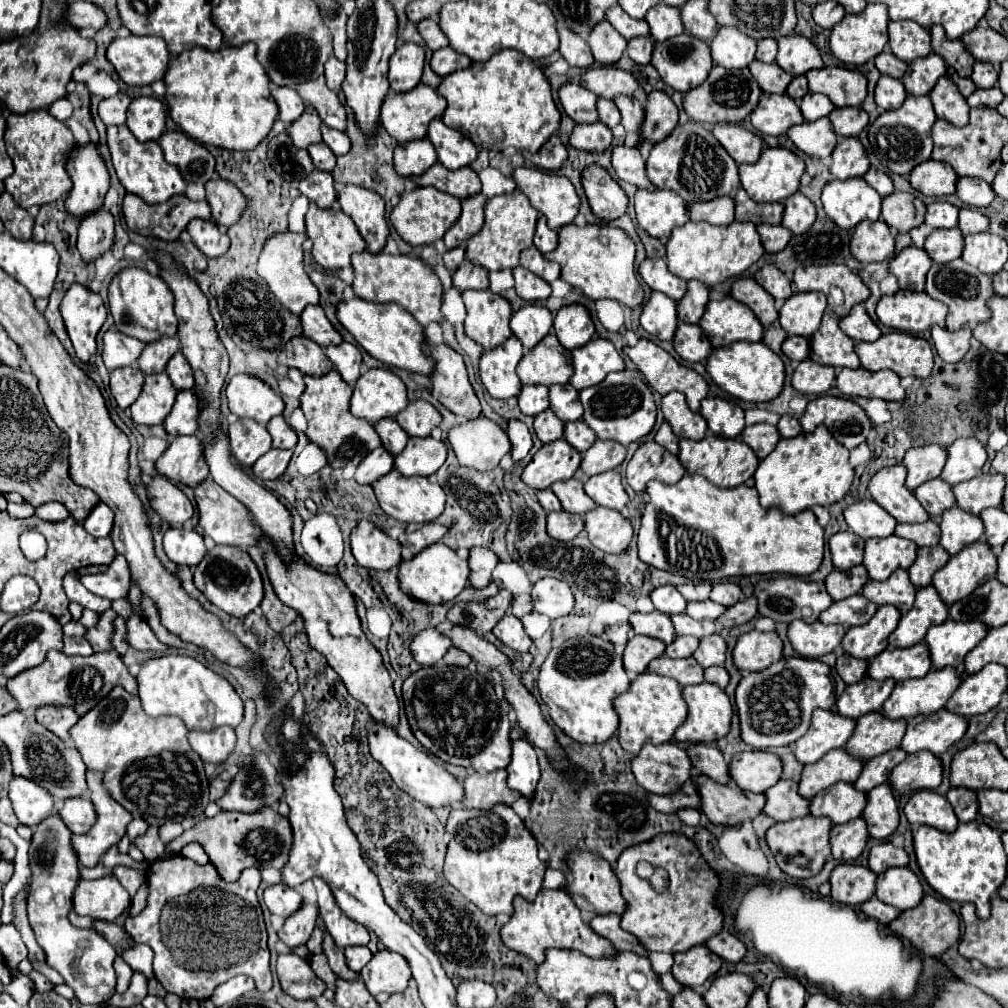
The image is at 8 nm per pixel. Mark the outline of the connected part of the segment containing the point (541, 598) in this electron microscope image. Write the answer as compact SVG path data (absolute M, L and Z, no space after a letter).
M541 579L533 585L531 591L533 611L557 619L573 611L573 593L565 581L559 579Z

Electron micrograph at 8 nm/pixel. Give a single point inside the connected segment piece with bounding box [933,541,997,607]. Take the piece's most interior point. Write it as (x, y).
(975, 564)

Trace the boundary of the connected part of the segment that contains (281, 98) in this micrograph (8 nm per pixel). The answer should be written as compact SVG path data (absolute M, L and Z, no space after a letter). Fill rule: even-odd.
M273 87L271 95L279 107L279 119L281 121L295 121L301 113L303 113L303 99L299 97L299 93L291 87Z

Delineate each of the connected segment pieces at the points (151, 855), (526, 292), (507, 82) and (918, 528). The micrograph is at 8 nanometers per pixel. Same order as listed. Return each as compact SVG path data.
M149 827L145 835L141 835L133 841L133 845L145 855L147 861L161 857L165 853L165 843L159 837L159 827Z
M515 267L513 269L513 275L515 275L515 291L521 299L525 301L543 301L551 295L551 285L547 281L543 281L541 277L537 277L535 273L527 271L525 267Z
M513 49L499 51L487 63L471 63L467 69L459 69L459 71L443 77L441 85L437 87L437 93L447 99L447 109L441 117L441 121L451 129L461 131L479 149L503 151L507 147L515 147L517 151L525 149L529 153L537 153L539 147L543 145L543 141L547 141L547 137L551 137L559 129L561 113L551 97L549 81L545 79L543 71L529 57L523 57L521 53L515 53Z
M925 521L925 523L899 523L895 529L897 537L913 541L917 547L933 547L939 543L939 525L935 521Z

